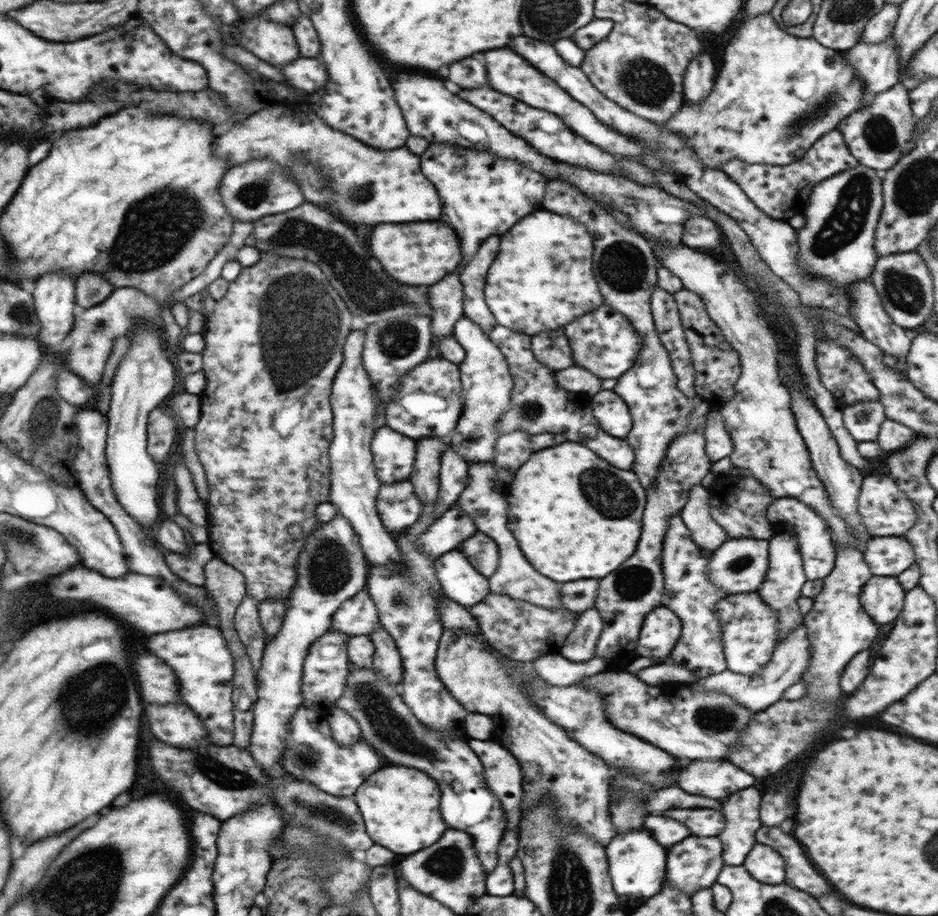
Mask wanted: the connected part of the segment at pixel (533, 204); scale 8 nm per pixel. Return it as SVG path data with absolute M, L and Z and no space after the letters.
M429 144L419 157L424 176L440 194L446 222L460 234L464 252L460 266L470 260L486 238L501 237L520 219L541 208L546 184L550 181L546 175L526 167L518 159L498 157L488 151L456 144Z

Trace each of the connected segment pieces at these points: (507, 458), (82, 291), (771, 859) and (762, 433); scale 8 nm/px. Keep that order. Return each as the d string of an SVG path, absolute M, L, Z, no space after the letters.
M520 429L500 435L496 440L496 458L493 463L496 468L516 472L534 452L530 436L530 433Z
M84 272L77 278L76 297L81 310L97 306L107 300L115 286L104 279L98 272Z
M754 844L752 847L743 863L750 875L764 884L784 883L786 870L782 856L764 844Z
M682 244L675 248L659 248L654 256L661 267L683 283L684 289L700 296L712 321L740 355L741 376L734 386L736 394L718 409L718 415L722 415L724 427L734 441L734 452L729 456L733 466L754 476L776 499L796 497L818 511L828 522L834 548L840 545L857 548L852 526L836 516L824 484L812 466L805 440L797 429L790 392L784 386L777 366L778 345L768 321L759 314L757 294L750 292L728 266L700 250Z

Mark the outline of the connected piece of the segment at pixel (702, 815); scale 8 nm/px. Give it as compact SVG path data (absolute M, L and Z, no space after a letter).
M674 808L664 812L664 816L678 820L680 824L684 824L692 836L718 836L724 826L726 820L722 816L722 812L716 810L694 810L694 808Z

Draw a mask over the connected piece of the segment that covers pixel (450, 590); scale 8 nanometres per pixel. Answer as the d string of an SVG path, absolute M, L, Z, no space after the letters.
M460 548L440 555L434 566L445 596L466 608L478 604L491 592L489 580L472 566Z

